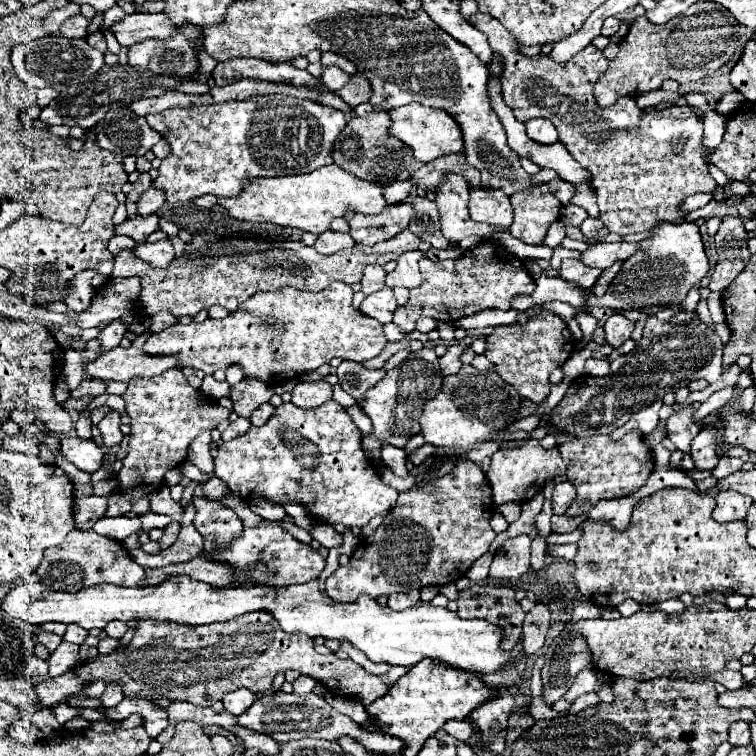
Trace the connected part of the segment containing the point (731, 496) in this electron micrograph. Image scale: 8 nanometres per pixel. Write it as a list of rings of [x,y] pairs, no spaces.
[[[732,489],[728,491],[718,491],[716,493],[716,509],[714,509],[714,519],[718,523],[730,523],[736,519],[746,519],[746,511],[752,505],[752,499],[746,495],[740,495]]]

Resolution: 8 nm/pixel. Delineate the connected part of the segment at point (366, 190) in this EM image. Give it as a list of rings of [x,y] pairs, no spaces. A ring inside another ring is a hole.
[[[336,165],[316,169],[306,175],[288,175],[288,177],[266,177],[244,181],[242,193],[238,197],[220,197],[222,205],[234,219],[252,221],[252,223],[276,223],[282,227],[298,227],[308,233],[320,235],[328,229],[328,223],[344,213],[378,213],[388,207],[384,195],[384,185],[360,181],[344,173]]]

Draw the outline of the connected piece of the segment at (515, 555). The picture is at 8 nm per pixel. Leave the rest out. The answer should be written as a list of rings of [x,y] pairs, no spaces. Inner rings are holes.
[[[525,535],[508,539],[496,551],[490,575],[500,579],[518,579],[530,567],[532,540]]]

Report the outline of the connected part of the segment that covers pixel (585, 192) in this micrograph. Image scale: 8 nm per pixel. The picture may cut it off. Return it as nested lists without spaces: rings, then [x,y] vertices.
[[[578,185],[578,187],[576,187],[574,197],[570,199],[570,203],[584,207],[584,209],[586,209],[586,213],[588,213],[590,217],[598,217],[596,193],[594,193],[594,189],[592,189],[592,187],[588,187],[588,185]]]

